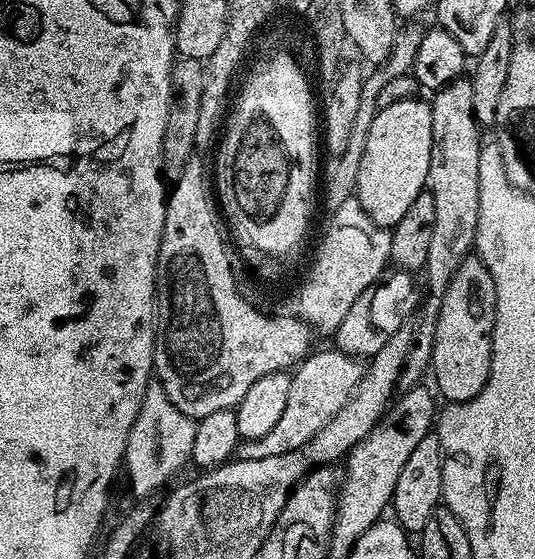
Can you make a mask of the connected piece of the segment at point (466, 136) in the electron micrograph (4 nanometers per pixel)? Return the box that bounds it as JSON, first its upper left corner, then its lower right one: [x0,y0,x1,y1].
[399,77,482,388]

